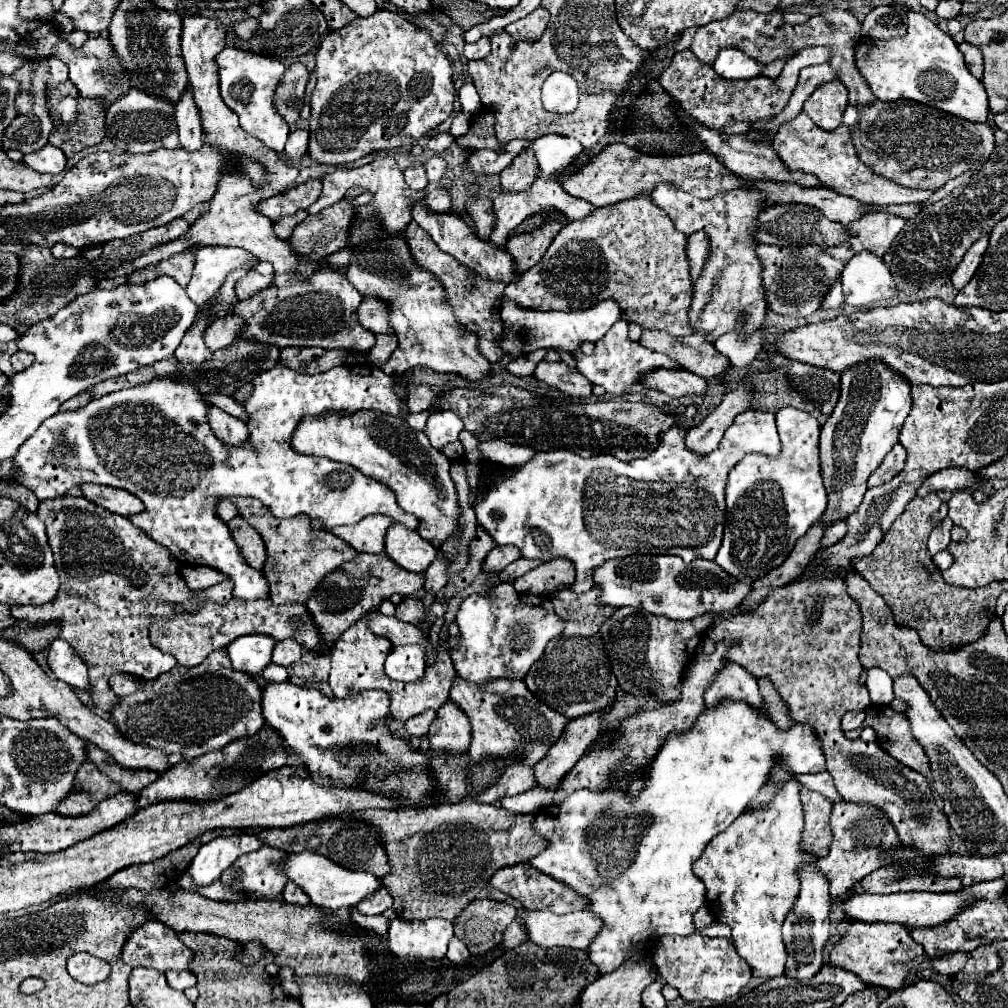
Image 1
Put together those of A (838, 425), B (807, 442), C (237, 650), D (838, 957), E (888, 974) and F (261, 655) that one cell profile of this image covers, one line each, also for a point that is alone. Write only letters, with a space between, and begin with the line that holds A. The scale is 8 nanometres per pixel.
A
B
C F
D E

